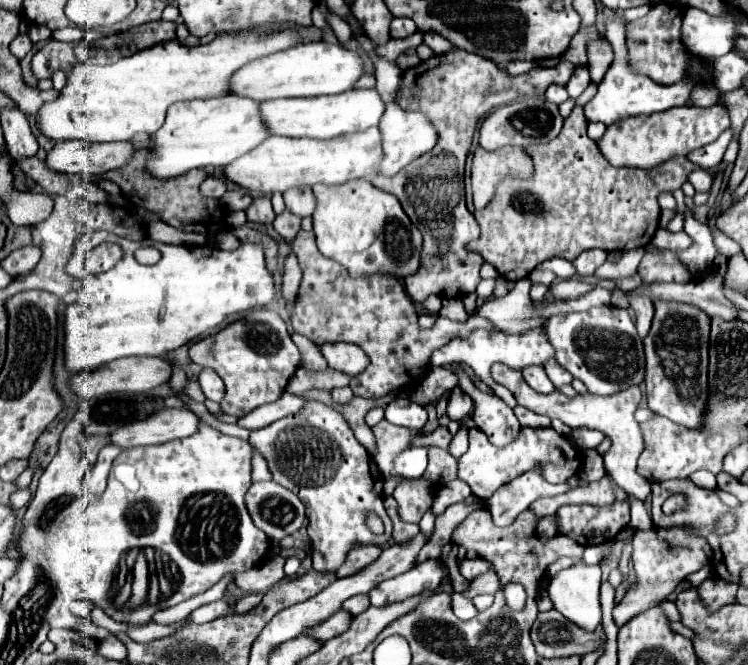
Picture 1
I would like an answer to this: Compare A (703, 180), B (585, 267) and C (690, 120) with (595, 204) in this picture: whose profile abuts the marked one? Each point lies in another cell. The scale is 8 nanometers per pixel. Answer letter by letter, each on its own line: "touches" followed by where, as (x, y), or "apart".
A: touches (690, 173)
B: touches (588, 250)
C: touches (631, 167)

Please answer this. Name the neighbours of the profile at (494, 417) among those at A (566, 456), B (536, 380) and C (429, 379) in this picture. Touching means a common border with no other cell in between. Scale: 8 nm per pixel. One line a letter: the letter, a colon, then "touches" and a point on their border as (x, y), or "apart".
A: touches (494, 444)
B: apart
C: touches (456, 375)

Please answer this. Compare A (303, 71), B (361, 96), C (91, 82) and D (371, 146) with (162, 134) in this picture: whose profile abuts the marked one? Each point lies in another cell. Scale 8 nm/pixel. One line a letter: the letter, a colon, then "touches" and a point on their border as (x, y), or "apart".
A: touches (245, 97)
B: touches (262, 119)
C: touches (186, 100)
D: touches (244, 154)

